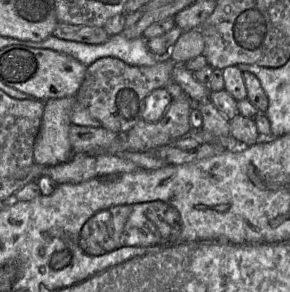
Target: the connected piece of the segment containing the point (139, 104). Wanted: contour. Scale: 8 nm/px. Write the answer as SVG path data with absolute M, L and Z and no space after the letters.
M101 58L87 67L84 80L76 94L77 102L85 107L102 127L117 134L126 134L142 120L146 97L152 91L166 87L172 80L174 65L170 59L161 59L152 66L131 66L117 58Z

